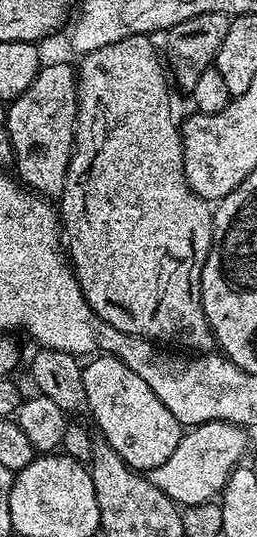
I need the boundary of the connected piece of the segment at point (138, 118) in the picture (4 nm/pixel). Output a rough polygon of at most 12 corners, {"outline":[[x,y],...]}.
{"outline":[[158,46],[76,66],[59,198],[111,327],[185,351],[213,209]]}

